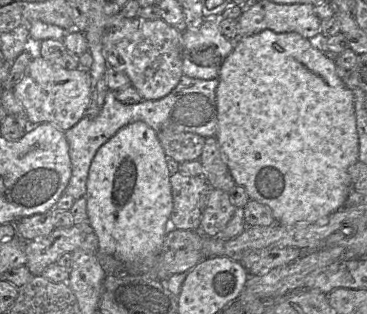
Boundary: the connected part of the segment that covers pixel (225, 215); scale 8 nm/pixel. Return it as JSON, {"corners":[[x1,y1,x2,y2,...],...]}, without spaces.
{"corners":[[212,188,201,218,201,228,210,237,219,236,237,211,228,192]]}

